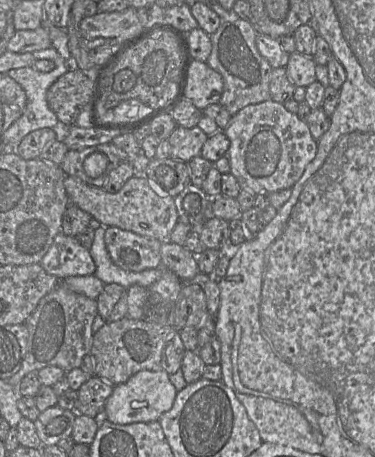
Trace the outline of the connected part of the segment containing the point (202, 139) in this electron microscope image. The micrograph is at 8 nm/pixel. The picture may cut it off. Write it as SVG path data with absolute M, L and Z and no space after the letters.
M177 126L167 139L171 158L188 163L192 158L201 155L208 137L198 126L193 128Z

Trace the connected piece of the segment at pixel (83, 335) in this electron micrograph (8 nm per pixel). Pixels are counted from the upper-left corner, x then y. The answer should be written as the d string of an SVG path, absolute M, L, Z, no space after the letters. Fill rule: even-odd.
M60 281L54 290L44 296L36 309L27 318L27 352L21 367L7 381L17 387L31 371L39 371L46 366L57 366L68 372L80 367L83 357L90 353L93 343L92 325L98 315L97 301L76 293Z

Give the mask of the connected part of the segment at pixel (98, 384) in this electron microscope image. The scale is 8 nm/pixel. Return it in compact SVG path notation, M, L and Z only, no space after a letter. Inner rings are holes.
M96 375L90 376L77 390L78 399L75 403L75 412L99 420L113 387L114 385Z

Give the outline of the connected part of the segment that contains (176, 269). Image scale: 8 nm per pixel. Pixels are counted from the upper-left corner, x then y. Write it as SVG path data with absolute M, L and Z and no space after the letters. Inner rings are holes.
M171 241L161 243L161 267L174 272L182 281L189 281L201 273L197 256L184 246Z

